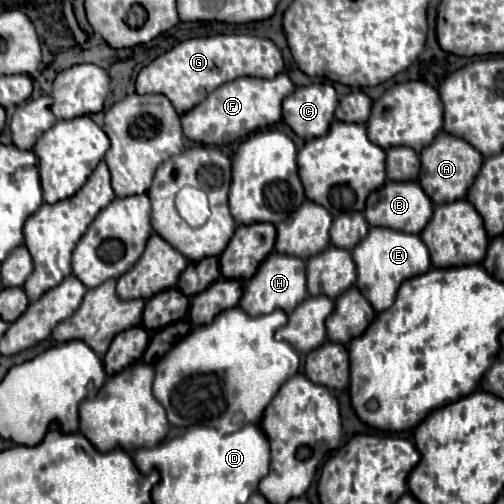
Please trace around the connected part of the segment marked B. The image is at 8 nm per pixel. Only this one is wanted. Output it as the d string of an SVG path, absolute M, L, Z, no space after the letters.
M387 182L383 188L379 188L367 198L365 218L371 226L385 226L409 234L419 234L429 222L431 212L433 212L433 204L417 182Z

